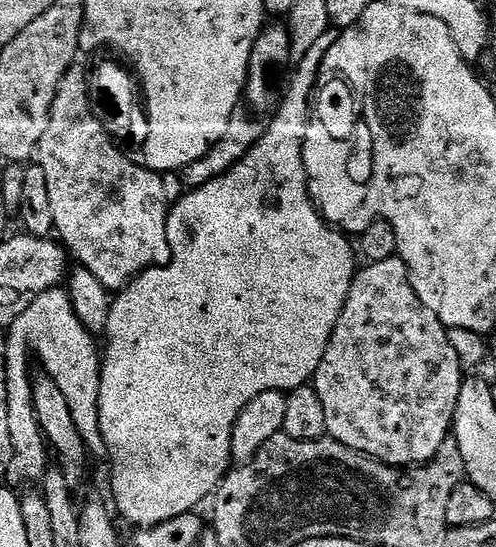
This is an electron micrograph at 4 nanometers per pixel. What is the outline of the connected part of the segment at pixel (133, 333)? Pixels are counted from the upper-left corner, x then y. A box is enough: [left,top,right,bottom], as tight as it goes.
[99,31,357,527]

